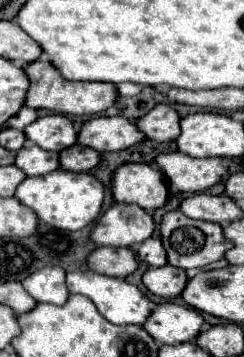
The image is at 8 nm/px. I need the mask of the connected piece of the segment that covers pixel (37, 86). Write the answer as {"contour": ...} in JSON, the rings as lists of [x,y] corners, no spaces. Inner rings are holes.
{"contour":[[[49,59],[33,61],[31,65],[25,67],[25,73],[31,81],[25,105],[33,109],[49,109],[61,115],[95,115],[109,109],[119,97],[117,87],[111,83],[79,83],[63,79]]]}

